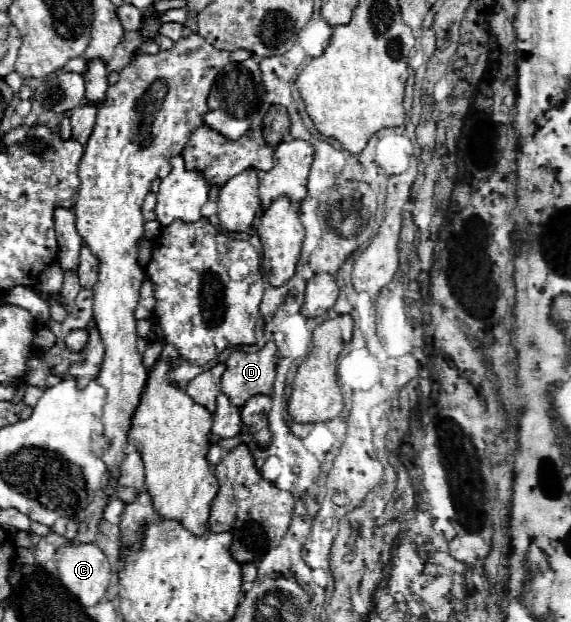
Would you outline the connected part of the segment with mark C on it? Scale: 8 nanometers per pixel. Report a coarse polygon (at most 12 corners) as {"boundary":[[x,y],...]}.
{"boundary":[[95,544],[57,550],[65,588],[83,606],[105,596],[111,568]]}

